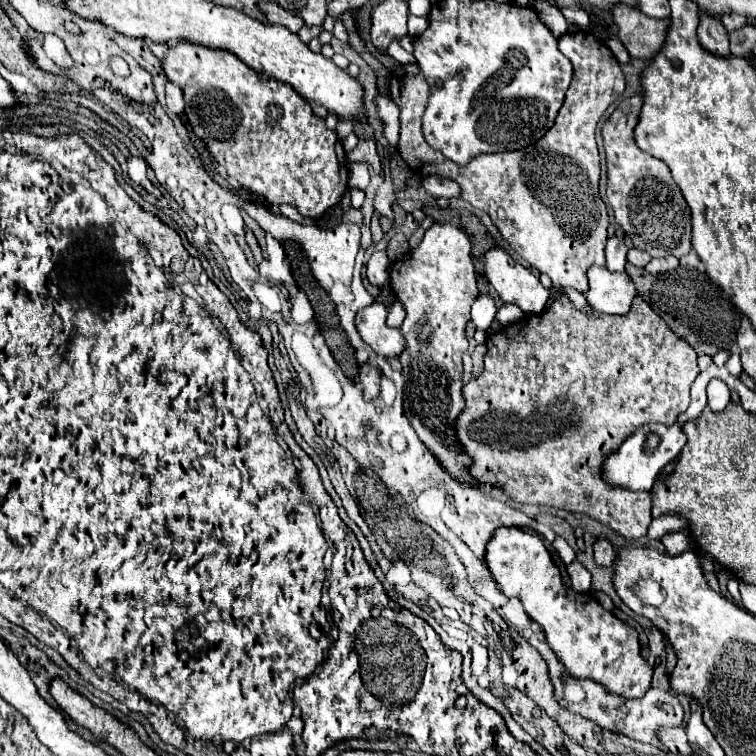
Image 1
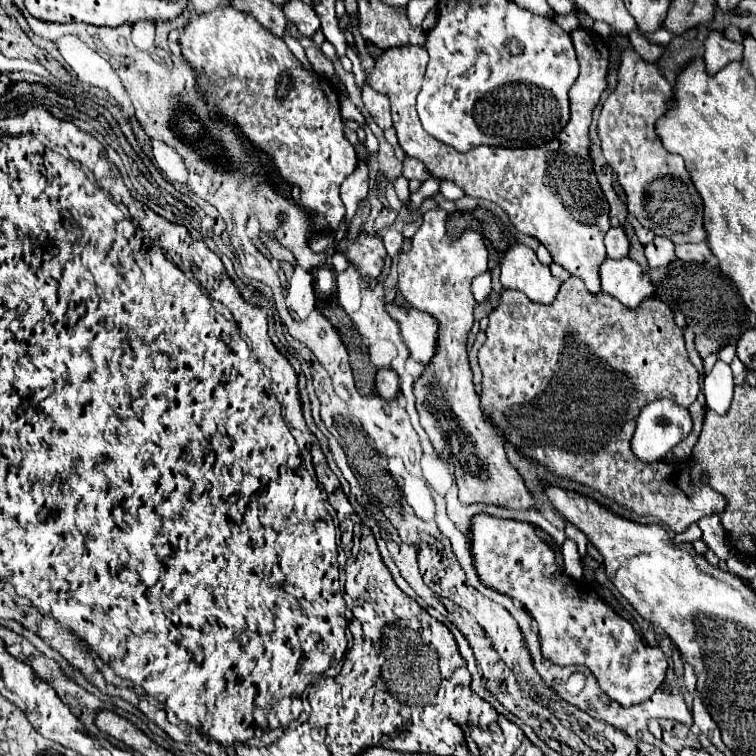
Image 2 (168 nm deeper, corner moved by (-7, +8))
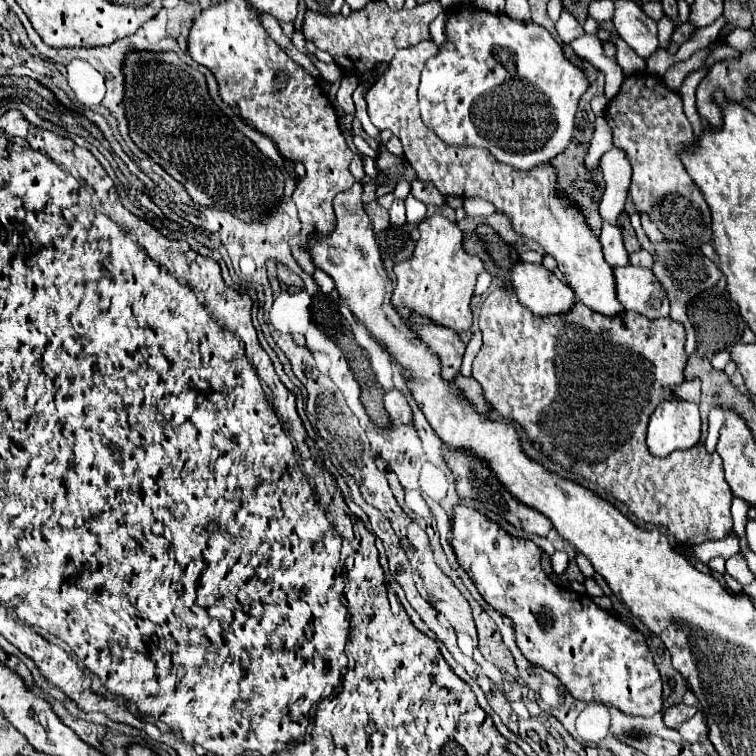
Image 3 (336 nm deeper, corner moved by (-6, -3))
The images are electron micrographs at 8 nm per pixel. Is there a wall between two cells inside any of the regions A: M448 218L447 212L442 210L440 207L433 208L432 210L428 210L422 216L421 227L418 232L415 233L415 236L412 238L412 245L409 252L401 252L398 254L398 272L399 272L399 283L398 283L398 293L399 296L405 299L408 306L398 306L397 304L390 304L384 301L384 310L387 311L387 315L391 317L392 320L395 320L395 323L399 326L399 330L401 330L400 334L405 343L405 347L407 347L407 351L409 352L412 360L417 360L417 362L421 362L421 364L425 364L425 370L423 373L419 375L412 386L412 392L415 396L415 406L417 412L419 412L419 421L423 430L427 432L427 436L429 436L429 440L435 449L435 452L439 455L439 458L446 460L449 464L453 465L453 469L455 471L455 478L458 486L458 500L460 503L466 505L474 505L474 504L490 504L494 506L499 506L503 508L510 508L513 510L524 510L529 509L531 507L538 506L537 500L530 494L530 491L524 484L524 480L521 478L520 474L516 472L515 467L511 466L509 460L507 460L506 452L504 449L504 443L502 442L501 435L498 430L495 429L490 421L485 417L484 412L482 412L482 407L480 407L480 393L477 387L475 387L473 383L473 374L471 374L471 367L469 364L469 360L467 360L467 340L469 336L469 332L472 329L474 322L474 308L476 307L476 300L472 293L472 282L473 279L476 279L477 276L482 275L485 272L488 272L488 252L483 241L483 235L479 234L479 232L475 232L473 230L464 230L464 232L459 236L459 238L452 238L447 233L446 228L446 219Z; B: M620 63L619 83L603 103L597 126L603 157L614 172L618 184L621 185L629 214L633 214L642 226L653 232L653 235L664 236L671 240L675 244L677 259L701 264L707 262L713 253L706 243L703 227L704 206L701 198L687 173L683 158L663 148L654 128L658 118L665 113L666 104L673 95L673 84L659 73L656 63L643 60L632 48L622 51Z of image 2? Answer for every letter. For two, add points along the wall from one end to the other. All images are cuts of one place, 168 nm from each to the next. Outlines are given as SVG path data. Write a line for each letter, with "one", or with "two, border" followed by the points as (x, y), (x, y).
A: two, border (408, 305), (426, 311), (437, 323), (434, 354), (426, 364)
B: two, border (705, 240), (699, 242), (684, 241), (675, 244)

